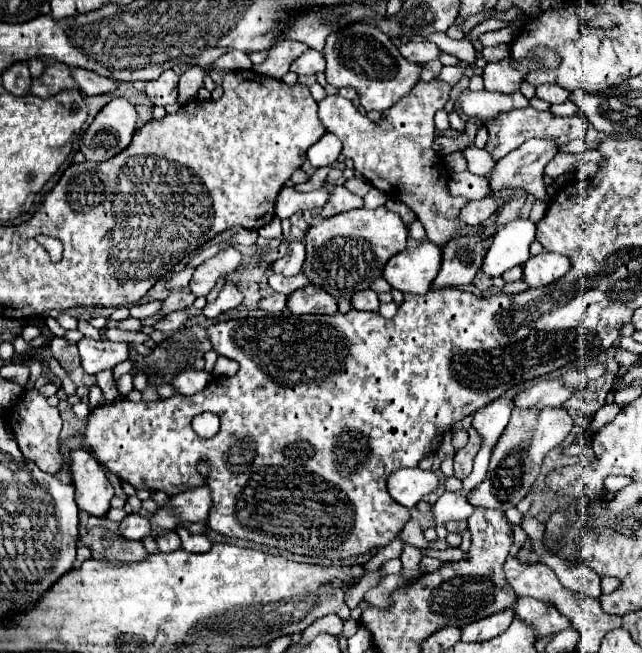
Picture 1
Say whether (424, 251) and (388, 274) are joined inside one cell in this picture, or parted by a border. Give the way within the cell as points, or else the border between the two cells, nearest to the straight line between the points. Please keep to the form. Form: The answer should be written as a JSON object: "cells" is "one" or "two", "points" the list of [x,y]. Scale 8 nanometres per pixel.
{"cells":"one","points":[[404,271]]}

